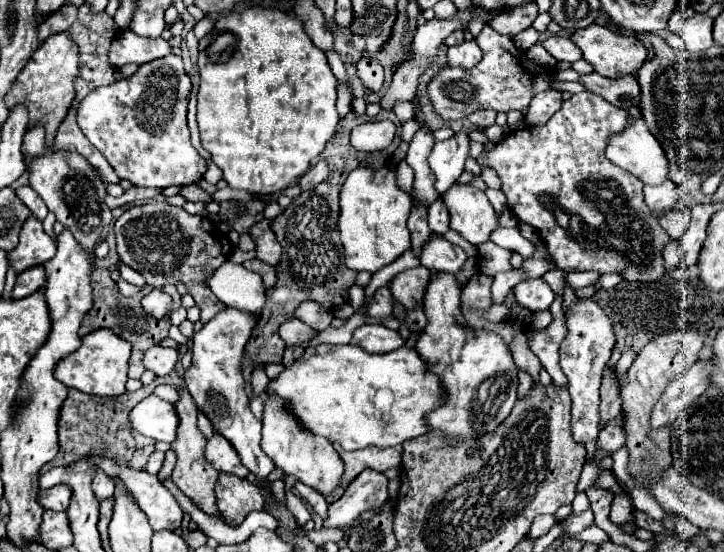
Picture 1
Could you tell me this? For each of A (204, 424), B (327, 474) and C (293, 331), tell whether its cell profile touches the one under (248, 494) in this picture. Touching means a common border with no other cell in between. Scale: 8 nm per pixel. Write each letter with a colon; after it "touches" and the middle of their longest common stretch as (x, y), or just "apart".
A: apart
B: apart
C: apart

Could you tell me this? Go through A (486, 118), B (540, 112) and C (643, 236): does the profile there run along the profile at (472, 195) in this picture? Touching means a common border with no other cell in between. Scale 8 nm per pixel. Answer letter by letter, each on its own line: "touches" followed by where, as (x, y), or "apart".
A: apart
B: apart
C: touches (514, 214)

